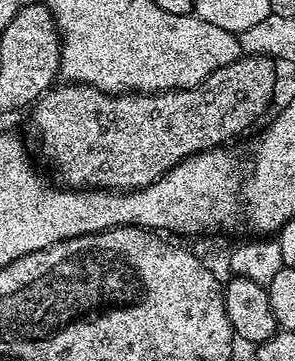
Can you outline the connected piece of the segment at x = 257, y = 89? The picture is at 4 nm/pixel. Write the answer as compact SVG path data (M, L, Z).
M244 54L237 61L225 65L225 69L217 69L217 73L209 73L201 85L190 87L184 91L156 91L154 93L120 93L110 95L108 91L102 91L96 87L90 87L84 83L64 82L60 85L52 86L41 98L30 108L31 127L35 130L35 139L39 142L39 151L51 162L51 167L60 175L62 182L71 189L114 189L117 191L137 191L141 187L147 187L155 183L162 175L169 173L169 169L182 161L188 159L190 155L196 155L202 151L212 151L214 147L221 147L230 144L230 139L234 135L239 135L242 131L247 131L263 114L267 111L267 106L271 103L271 98L275 95L275 66L276 60L267 58L264 55Z

